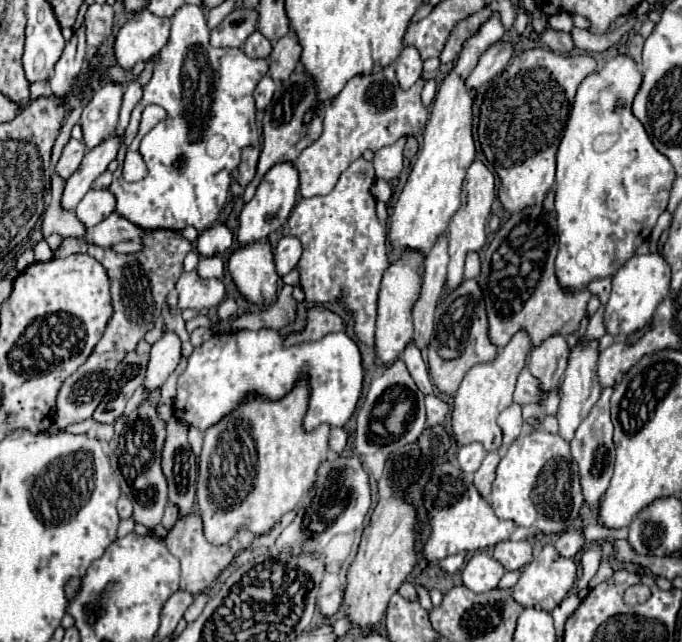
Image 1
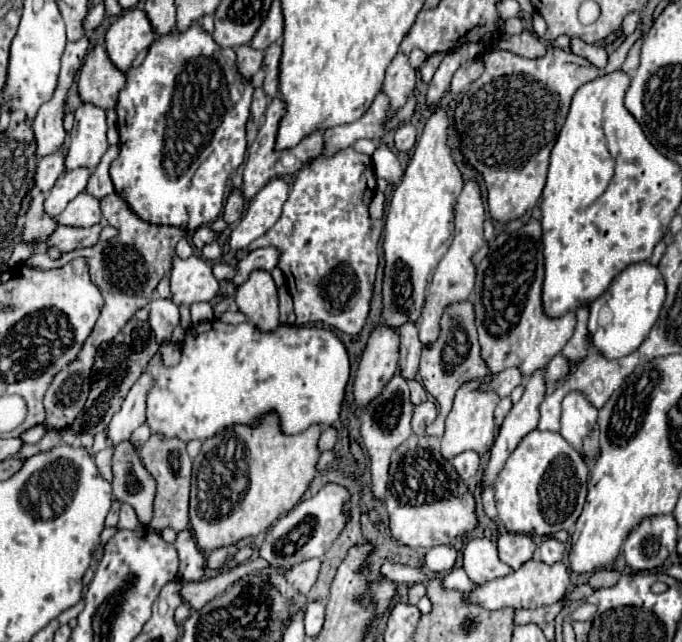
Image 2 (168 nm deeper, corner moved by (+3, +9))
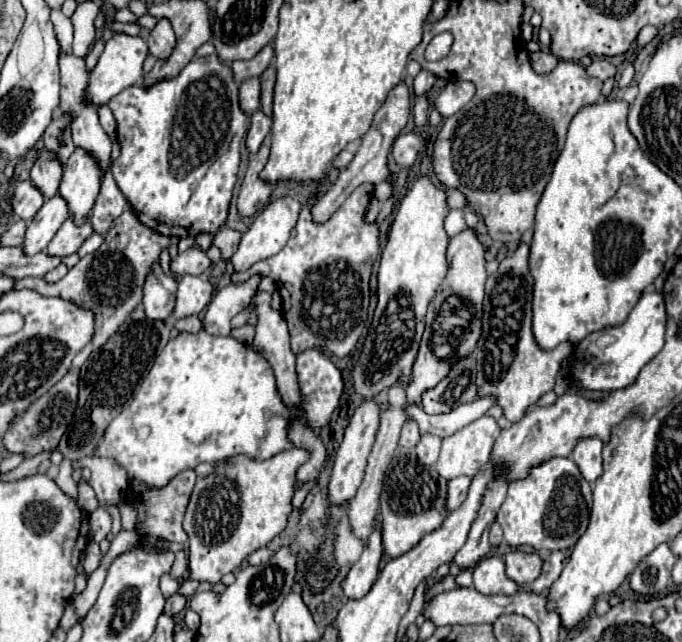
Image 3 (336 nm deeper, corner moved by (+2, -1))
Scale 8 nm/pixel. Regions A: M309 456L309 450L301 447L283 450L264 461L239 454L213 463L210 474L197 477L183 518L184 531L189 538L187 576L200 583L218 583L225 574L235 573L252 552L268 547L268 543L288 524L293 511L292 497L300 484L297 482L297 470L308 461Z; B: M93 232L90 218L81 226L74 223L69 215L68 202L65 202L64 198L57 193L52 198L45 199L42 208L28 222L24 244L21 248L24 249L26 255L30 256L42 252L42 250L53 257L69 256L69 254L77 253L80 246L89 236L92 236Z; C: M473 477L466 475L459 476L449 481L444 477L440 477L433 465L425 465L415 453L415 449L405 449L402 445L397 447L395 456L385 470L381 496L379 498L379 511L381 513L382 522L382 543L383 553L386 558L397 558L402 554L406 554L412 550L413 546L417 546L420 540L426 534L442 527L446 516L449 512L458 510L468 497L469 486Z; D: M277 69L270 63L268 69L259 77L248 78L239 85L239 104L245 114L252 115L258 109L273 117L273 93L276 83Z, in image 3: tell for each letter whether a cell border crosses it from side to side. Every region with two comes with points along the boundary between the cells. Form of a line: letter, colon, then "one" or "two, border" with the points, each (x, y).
A: one
B: two, border (70, 216), (55, 231), (45, 249)
C: two, border (449, 481), (447, 483), (447, 495), (444, 503), (449, 511)
D: two, border (259, 76), (259, 103), (261, 108)

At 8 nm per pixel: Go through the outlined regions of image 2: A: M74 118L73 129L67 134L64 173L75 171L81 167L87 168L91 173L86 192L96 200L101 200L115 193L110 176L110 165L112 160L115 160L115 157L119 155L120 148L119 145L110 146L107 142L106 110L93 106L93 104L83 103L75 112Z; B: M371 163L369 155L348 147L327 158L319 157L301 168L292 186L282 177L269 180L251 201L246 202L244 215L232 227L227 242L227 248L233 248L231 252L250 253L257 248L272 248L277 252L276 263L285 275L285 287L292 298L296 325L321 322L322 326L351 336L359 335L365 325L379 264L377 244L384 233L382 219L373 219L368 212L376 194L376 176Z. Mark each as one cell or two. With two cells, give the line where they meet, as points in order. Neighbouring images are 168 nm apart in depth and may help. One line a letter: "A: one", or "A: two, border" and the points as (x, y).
A: two, border (109, 145), (100, 159), (91, 172)
B: two, border (291, 186), (277, 221), (269, 231), (257, 237), (245, 251)

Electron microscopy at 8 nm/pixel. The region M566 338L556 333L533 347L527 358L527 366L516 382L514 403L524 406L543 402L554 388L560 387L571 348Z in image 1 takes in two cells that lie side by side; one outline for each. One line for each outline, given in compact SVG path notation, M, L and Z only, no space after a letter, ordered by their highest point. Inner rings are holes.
M560 333L550 335L550 337L544 339L540 345L533 347L529 358L527 358L527 369L539 380L542 384L542 389L545 389L545 391L552 392L554 388L560 387L562 382L571 348L566 338L565 335Z
M527 367L520 372L513 393L513 402L524 406L531 403L543 402L551 392L542 389L542 384L530 373Z

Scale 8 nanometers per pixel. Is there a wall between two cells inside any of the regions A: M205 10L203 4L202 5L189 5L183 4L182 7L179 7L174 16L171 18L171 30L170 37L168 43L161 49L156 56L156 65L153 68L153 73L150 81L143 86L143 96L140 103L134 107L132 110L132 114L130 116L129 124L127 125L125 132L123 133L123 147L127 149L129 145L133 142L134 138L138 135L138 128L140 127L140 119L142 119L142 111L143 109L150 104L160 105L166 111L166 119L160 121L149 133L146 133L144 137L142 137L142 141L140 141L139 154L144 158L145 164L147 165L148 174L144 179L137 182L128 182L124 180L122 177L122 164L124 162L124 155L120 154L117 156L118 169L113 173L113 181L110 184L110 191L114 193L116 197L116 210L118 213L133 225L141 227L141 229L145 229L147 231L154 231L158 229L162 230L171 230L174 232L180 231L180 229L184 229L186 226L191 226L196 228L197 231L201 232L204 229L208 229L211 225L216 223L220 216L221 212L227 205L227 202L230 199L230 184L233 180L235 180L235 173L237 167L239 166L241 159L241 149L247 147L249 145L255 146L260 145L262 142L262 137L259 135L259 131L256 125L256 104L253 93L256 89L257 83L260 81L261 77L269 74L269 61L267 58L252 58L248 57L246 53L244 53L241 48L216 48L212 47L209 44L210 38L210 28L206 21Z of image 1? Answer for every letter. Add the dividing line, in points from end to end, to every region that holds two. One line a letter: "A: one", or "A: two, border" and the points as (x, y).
A: one

